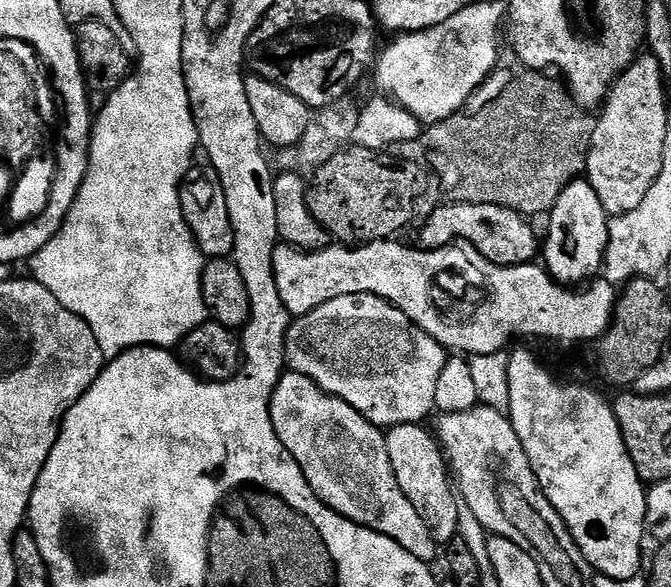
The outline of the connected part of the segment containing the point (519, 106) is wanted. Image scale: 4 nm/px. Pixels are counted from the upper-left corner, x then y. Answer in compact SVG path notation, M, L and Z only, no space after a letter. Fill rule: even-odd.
M521 71L521 76L516 76L508 85L501 87L497 91L497 95L501 100L496 101L496 104L488 108L487 112L482 112L479 115L468 112L467 114L457 114L450 117L448 120L441 120L433 123L427 130L422 131L420 136L412 141L404 141L401 144L395 144L390 148L391 155L399 156L402 160L410 160L413 162L423 162L435 175L438 177L443 191L446 193L449 201L458 204L489 204L490 206L502 206L503 208L513 208L515 212L523 212L525 217L532 218L535 212L551 213L552 208L559 200L559 196L563 191L570 186L573 180L577 179L587 169L588 155L590 154L591 146L597 138L595 115L585 105L580 104L572 95L567 83L555 80L552 76L546 75L543 71Z

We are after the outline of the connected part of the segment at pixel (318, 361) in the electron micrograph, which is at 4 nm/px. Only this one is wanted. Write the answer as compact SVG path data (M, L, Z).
M346 294L320 305L304 317L304 356L297 371L310 377L328 395L352 404L369 417L371 423L420 424L431 412L437 411L435 395L446 375L446 349L436 337L424 331L401 309L389 300L374 294Z

